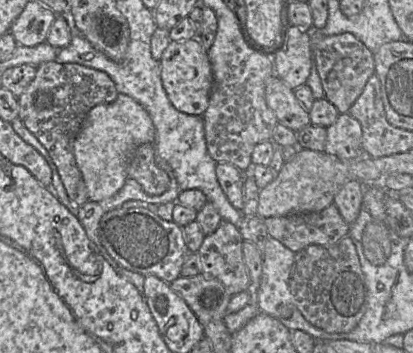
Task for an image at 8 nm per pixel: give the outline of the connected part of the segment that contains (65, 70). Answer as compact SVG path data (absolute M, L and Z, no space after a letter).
M49 61L36 68L36 75L18 97L19 119L47 150L52 170L56 170L67 195L77 204L89 201L85 182L74 157L74 142L88 112L99 104L116 100L119 92L104 71L77 63Z

